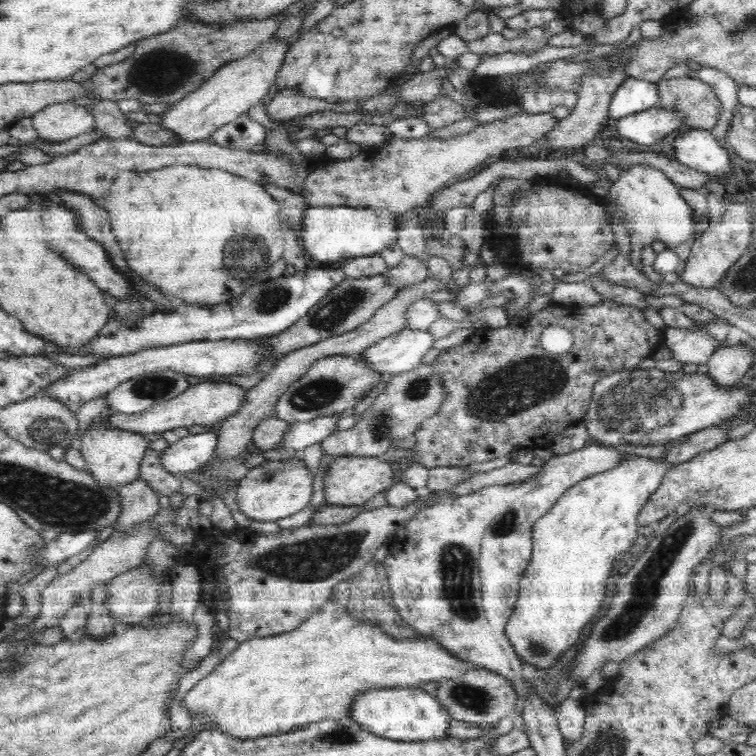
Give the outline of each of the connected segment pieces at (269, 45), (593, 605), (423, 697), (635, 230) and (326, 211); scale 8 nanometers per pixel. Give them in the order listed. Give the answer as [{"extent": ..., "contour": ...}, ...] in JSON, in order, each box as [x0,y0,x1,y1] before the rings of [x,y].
[{"extent":[158,36,288,143],"contour":[[[272,36],[242,58],[227,62],[195,92],[162,112],[158,125],[172,131],[184,143],[208,139],[215,130],[247,113],[252,106],[264,99],[275,82],[275,76],[282,66],[284,56],[287,56],[288,48],[288,42]]]},{"extent":[505,454,672,668],"contour":[[[626,454],[626,458],[618,464],[612,470],[602,472],[600,475],[590,476],[580,480],[578,484],[571,486],[560,498],[556,501],[556,504],[532,526],[532,556],[530,562],[528,563],[527,569],[522,576],[519,583],[519,595],[512,611],[512,616],[510,616],[508,622],[505,626],[506,638],[512,643],[515,653],[522,658],[522,662],[534,666],[534,668],[548,668],[548,666],[554,666],[560,658],[562,652],[566,652],[568,648],[572,648],[572,644],[576,644],[580,638],[582,638],[582,628],[586,628],[590,622],[596,620],[596,612],[602,608],[602,602],[604,602],[604,596],[606,596],[606,580],[610,576],[610,572],[616,572],[615,568],[610,568],[614,566],[614,560],[620,560],[618,554],[627,553],[631,546],[636,542],[638,536],[638,516],[640,510],[644,507],[644,504],[648,502],[651,494],[656,492],[665,472],[672,468],[672,464],[665,462],[665,454],[659,458],[646,458],[642,456],[637,456],[634,454]]]},{"extent":[350,687,453,741],"contour":[[[418,687],[371,688],[360,691],[351,702],[350,717],[362,728],[390,740],[423,741],[428,739],[445,739],[449,736],[449,722],[453,719],[444,711],[443,706]]]},{"extent":[602,163,698,266],"contour":[[[636,163],[624,168],[612,186],[602,191],[603,197],[614,201],[620,207],[620,218],[630,237],[629,259],[638,266],[643,246],[650,246],[654,240],[661,240],[674,248],[682,242],[694,242],[698,220],[693,218],[691,208],[680,196],[679,189],[660,169],[652,165]]]},{"extent":[302,206,397,263],"contour":[[[348,206],[308,207],[302,215],[302,245],[320,263],[332,263],[342,256],[368,256],[380,253],[397,242],[396,220],[387,211]]]}]

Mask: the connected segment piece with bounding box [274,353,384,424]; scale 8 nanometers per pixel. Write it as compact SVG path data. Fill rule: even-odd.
M362 354L330 356L319 359L300 379L296 379L281 394L274 415L286 423L308 423L318 417L327 417L354 407L382 380L382 375L372 371Z

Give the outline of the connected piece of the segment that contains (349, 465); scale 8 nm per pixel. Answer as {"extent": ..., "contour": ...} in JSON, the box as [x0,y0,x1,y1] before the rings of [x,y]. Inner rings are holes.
{"extent":[324,456,392,506],"contour":[[[378,456],[335,457],[324,476],[324,496],[328,504],[340,506],[361,505],[391,486],[392,468]]]}

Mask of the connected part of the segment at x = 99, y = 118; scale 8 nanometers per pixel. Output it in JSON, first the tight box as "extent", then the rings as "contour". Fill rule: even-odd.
{"extent":[88,98,134,139],"contour":[[[89,98],[93,103],[88,110],[95,116],[94,130],[105,133],[110,139],[132,139],[134,136],[133,123],[118,104],[110,100]]]}

